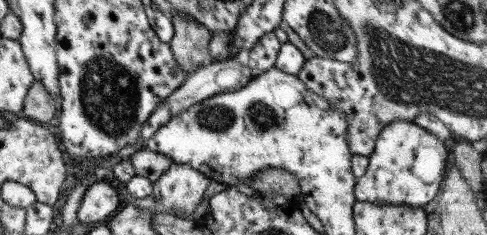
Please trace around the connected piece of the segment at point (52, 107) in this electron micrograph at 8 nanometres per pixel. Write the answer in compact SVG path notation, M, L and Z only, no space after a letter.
M34 82L25 93L19 116L27 121L46 124L51 120L56 109L55 99L47 94L42 84Z

